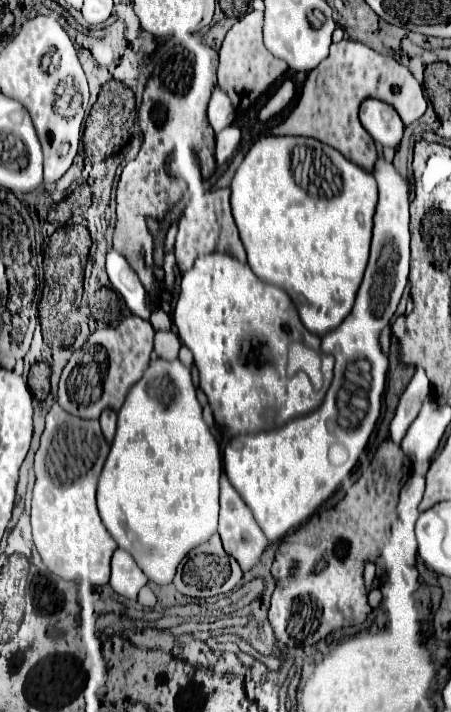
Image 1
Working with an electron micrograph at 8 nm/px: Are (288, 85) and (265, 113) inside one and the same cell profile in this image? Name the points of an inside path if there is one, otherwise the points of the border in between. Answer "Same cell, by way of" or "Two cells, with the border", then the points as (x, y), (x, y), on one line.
Same cell, by way of (278, 100)

